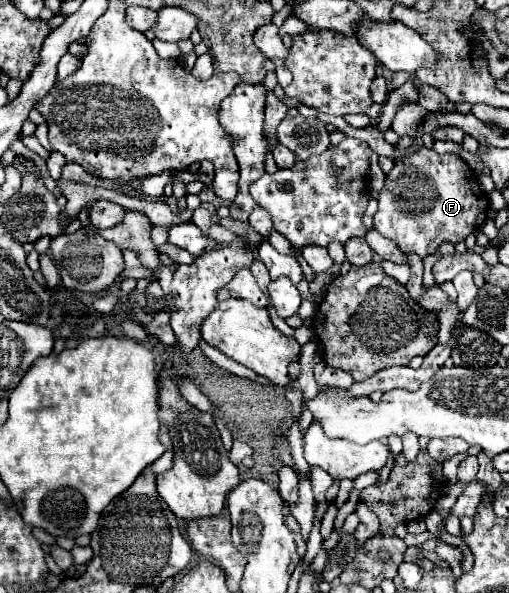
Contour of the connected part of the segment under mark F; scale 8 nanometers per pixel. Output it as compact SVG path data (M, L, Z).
M421 148L405 158L399 158L393 170L385 178L385 188L379 194L379 208L373 216L373 228L381 232L385 238L393 240L405 254L417 254L421 258L433 254L441 242L461 242L471 232L479 230L487 220L489 198L481 190L475 172L457 156L457 154L439 154L435 150Z

